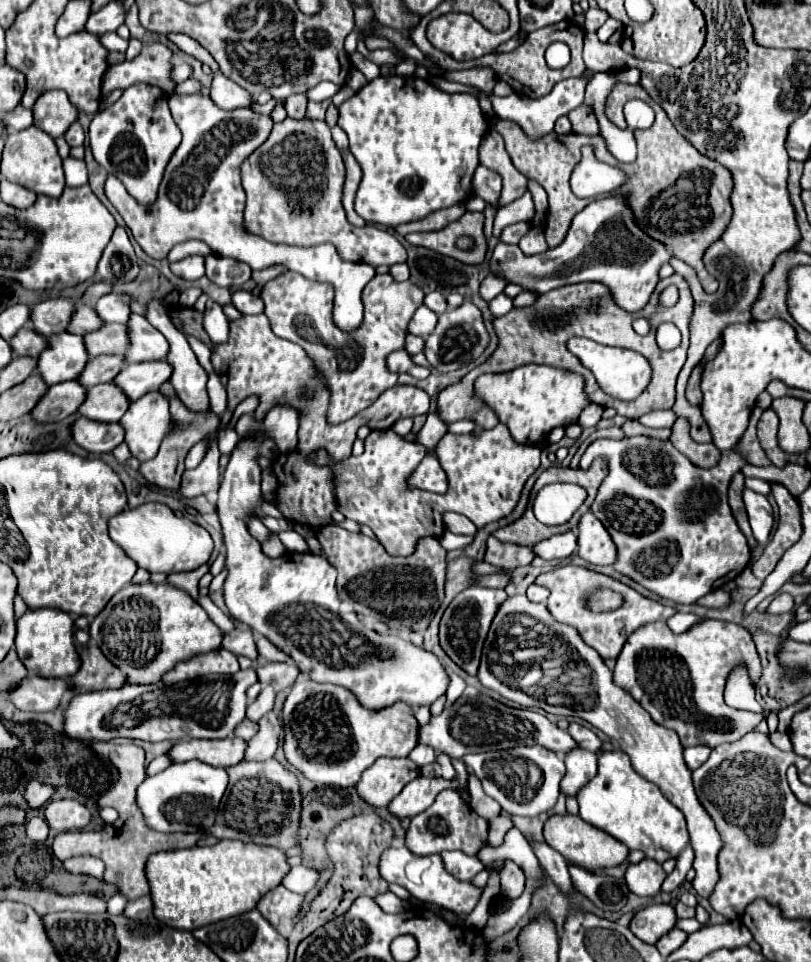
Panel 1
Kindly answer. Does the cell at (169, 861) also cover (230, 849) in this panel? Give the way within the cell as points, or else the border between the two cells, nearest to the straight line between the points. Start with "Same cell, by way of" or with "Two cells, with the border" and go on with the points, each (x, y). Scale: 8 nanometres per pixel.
Same cell, by way of (200, 856)

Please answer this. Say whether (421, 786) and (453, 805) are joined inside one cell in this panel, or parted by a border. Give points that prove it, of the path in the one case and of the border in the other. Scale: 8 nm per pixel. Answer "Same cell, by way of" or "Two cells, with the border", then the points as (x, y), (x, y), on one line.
Two cells, with the border (411, 818), (430, 808), (441, 790), (454, 790), (458, 792), (461, 798), (470, 805)

